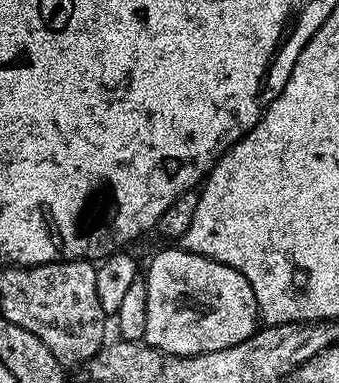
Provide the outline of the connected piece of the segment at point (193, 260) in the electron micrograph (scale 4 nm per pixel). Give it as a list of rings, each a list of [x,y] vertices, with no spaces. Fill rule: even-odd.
[[[179,247],[179,249],[162,249],[151,259],[150,266],[147,269],[145,266],[144,280],[146,283],[146,299],[148,301],[148,327],[146,328],[144,341],[151,349],[158,349],[162,354],[171,357],[195,357],[208,351],[220,351],[224,347],[232,347],[233,345],[238,345],[241,341],[246,341],[259,328],[260,314],[250,281],[244,279],[230,265],[221,265],[218,261],[211,261],[208,257],[201,257],[198,253],[192,253],[185,247]]]

